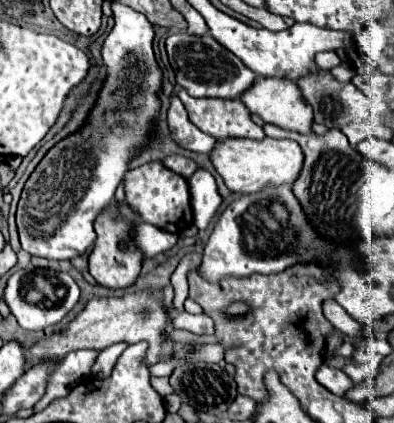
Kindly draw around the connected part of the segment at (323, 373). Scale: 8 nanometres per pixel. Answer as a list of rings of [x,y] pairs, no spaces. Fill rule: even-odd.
[[[323,364],[317,370],[317,382],[323,384],[329,392],[333,392],[335,396],[343,396],[347,390],[353,388],[353,382],[349,382],[349,376],[343,374],[343,370],[331,368],[327,364]]]

